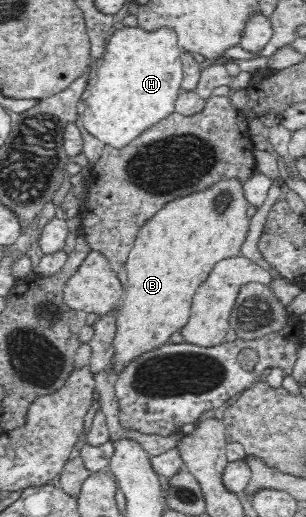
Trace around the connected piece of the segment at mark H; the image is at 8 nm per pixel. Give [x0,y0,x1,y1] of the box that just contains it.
[83,26,183,149]

